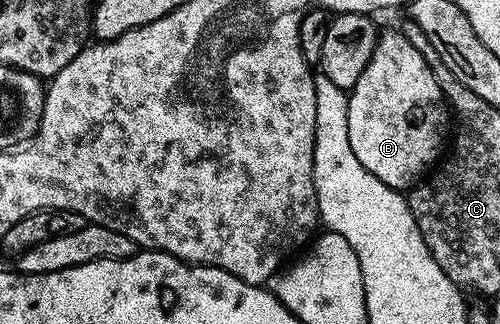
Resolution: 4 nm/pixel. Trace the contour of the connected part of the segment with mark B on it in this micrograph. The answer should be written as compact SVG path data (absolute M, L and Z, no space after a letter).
M381 30L376 41L374 53L370 57L366 69L362 69L362 77L358 77L358 81L350 88L348 97L348 132L350 133L350 149L354 149L354 157L358 157L358 161L362 161L364 168L370 173L374 173L374 177L378 177L378 181L382 181L386 185L397 189L408 189L417 181L423 180L433 170L432 162L436 158L438 158L437 160L441 158L440 150L444 147L444 138L447 137L448 131L450 135L450 107L445 100L442 89L438 85L438 81L434 77L434 73L430 69L430 65L426 65L422 53L418 53L418 49L414 49L414 45L410 45L408 38L399 30Z

